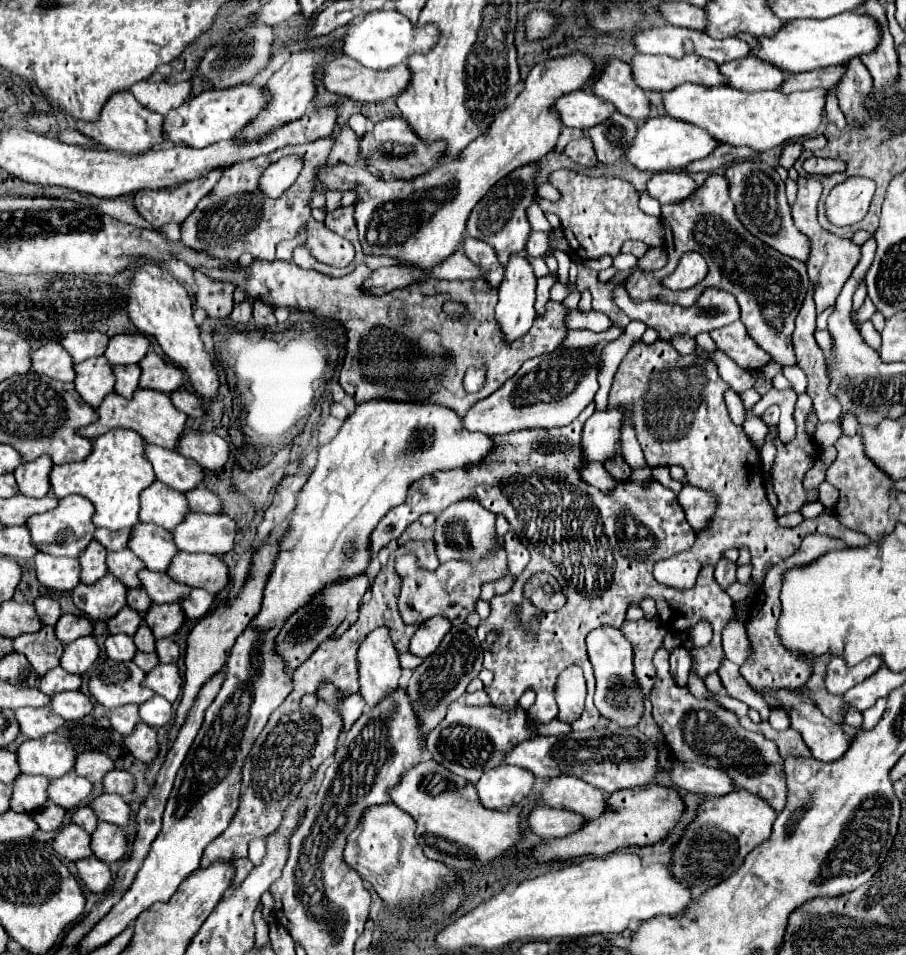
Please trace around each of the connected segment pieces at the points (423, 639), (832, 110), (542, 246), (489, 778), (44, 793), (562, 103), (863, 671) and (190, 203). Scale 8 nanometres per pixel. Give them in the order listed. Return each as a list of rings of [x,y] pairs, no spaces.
[[[432,617],[432,619],[424,621],[416,629],[416,633],[414,633],[412,641],[410,641],[410,653],[418,655],[418,657],[432,655],[450,629],[452,629],[452,625],[444,617]]]
[[[828,91],[828,95],[826,95],[826,115],[828,115],[828,121],[836,123],[840,129],[846,125],[846,117],[838,107],[838,99],[836,99],[834,91]]]
[[[532,231],[530,239],[528,239],[526,247],[524,247],[524,251],[528,255],[532,255],[532,257],[542,257],[546,253],[546,249],[548,249],[548,237],[546,237],[546,233]]]
[[[500,765],[484,773],[474,787],[478,791],[480,803],[486,809],[504,811],[518,805],[524,797],[528,797],[534,781],[536,777],[528,769]]]
[[[20,775],[14,783],[14,795],[12,795],[12,809],[16,813],[34,813],[42,809],[48,801],[48,785],[50,781],[46,777],[34,777],[34,775]]]
[[[578,89],[562,95],[552,107],[560,115],[562,125],[582,131],[588,131],[600,121],[606,121],[616,111],[616,107],[604,99],[598,99],[590,89]]]
[[[832,657],[832,661],[826,667],[826,677],[824,677],[824,685],[828,689],[828,693],[832,695],[842,695],[848,689],[852,689],[854,685],[862,683],[864,679],[868,679],[872,673],[878,671],[880,667],[880,657],[868,657],[864,659],[860,665],[856,667],[848,667],[844,659],[840,657]]]
[[[224,169],[200,177],[200,181],[188,181],[188,185],[176,185],[176,189],[144,189],[134,197],[136,209],[142,219],[158,229],[166,223],[182,223],[198,205],[198,201],[212,191]]]

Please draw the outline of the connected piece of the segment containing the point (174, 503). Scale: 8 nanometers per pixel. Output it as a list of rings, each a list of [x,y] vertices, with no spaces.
[[[154,481],[144,493],[140,495],[140,521],[142,523],[156,523],[168,531],[184,521],[190,513],[188,499],[184,493]]]

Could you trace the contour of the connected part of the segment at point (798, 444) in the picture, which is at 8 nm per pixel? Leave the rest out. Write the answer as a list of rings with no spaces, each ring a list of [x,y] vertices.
[[[800,395],[798,401],[796,401],[796,411],[794,411],[794,421],[796,421],[796,437],[794,441],[790,443],[782,443],[780,437],[774,439],[774,445],[776,445],[776,457],[774,457],[774,463],[772,463],[772,487],[774,487],[774,493],[778,497],[778,505],[774,509],[776,515],[784,515],[784,513],[792,513],[792,511],[798,511],[806,501],[816,501],[818,499],[818,491],[804,491],[802,487],[802,479],[806,475],[806,471],[814,465],[816,457],[818,457],[818,447],[816,443],[812,441],[812,437],[806,435],[804,431],[804,421],[806,421],[806,415],[810,413],[812,409],[812,399],[808,395]]]

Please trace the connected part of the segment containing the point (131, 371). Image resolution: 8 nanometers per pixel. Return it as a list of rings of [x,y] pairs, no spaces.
[[[116,365],[114,375],[116,375],[116,393],[122,397],[132,397],[134,391],[138,389],[140,365]]]

